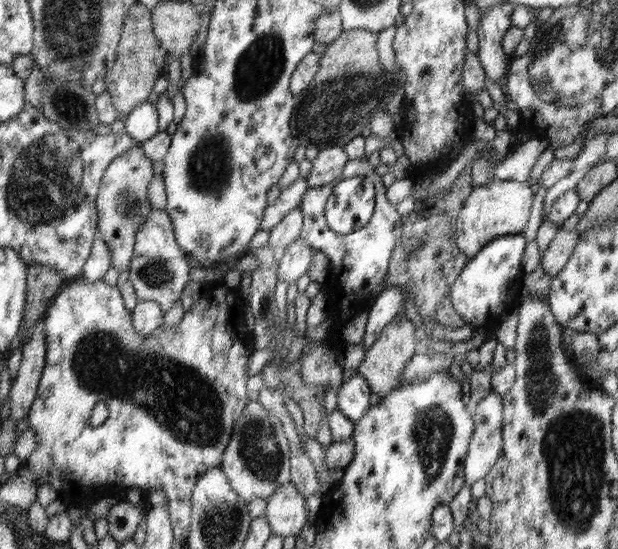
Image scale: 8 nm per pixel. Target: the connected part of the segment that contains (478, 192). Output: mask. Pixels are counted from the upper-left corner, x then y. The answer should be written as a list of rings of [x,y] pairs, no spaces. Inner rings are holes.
[[[494,179],[489,184],[474,186],[455,223],[454,239],[458,247],[470,259],[495,238],[521,233],[527,225],[531,203],[533,191],[527,182]]]

